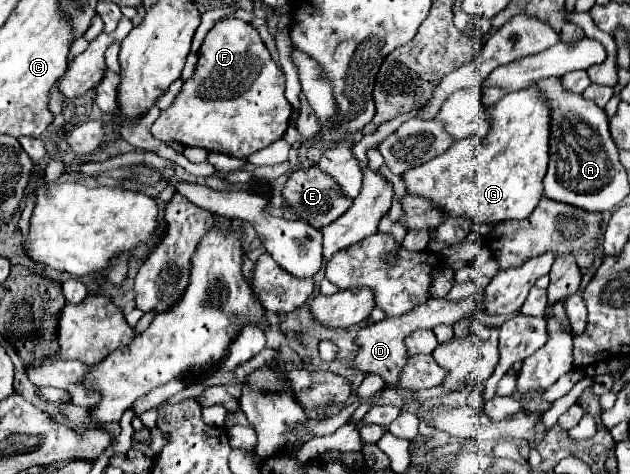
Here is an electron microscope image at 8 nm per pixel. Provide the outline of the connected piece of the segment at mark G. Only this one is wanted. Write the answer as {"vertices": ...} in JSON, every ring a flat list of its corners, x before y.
{"vertices":[[538,90,510,92,490,108,492,128,486,138,472,142,472,148,450,146,444,154,432,158,424,166,404,172,406,190,414,196,428,198,448,218,468,218,474,224,500,224,506,220,522,220,532,214,542,194,542,180,548,166,548,136,550,136,550,106,540,98]]}

